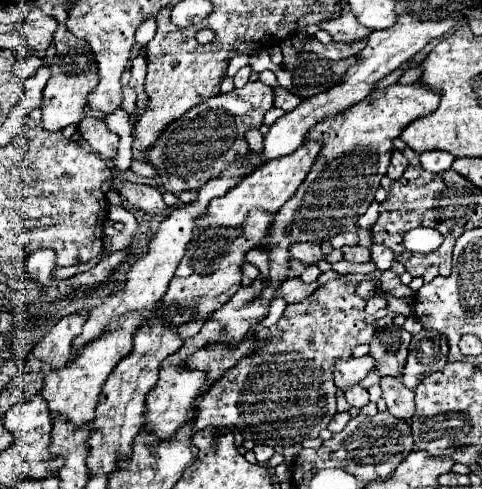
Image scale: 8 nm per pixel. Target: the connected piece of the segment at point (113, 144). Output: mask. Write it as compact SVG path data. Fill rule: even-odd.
M84 118L78 124L78 132L80 136L92 146L92 150L96 150L96 154L100 154L102 158L114 160L118 154L118 134L110 132L104 124L104 120L100 118Z

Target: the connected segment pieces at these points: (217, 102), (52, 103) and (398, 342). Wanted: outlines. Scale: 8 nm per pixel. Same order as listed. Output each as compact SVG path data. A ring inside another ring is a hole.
M260 80L248 82L244 88L236 88L226 94L212 96L184 116L168 124L158 136L156 144L148 148L146 162L156 168L154 184L160 192L180 194L186 190L200 190L208 180L220 176L234 162L248 158L250 148L246 142L246 132L260 128L264 114L274 106L274 88L262 84Z
M56 32L54 36L56 44L56 56L52 60L52 76L44 88L44 98L42 98L42 126L46 130L62 130L68 124L78 124L86 114L84 106L88 102L88 96L92 88L96 88L98 78L96 78L96 60L90 50L90 46L76 38L74 34L66 32Z
M384 328L370 342L370 356L376 360L380 376L400 376L408 356L410 332L404 328Z

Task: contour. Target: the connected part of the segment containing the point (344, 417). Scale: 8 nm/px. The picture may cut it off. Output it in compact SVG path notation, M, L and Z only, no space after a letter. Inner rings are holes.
M336 412L334 418L328 424L328 430L330 432L340 432L348 424L348 420L350 420L350 414L348 412Z

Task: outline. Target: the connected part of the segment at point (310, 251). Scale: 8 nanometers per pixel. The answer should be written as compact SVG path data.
M298 242L298 244L292 244L290 252L292 252L292 258L306 262L306 264L318 264L322 260L322 250L318 244Z

